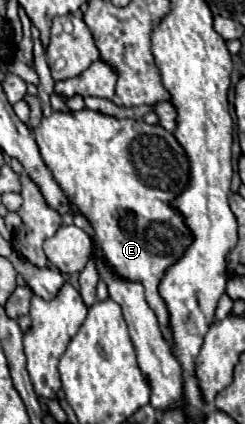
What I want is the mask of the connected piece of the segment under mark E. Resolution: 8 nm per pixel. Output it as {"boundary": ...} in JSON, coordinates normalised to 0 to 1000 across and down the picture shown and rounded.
{"boundary":[[[367,257],[318,267],[212,267],[204,276],[180,276],[139,309],[139,328],[180,389],[245,436],[269,469],[318,488],[318,498],[392,545],[424,625],[473,653],[588,672],[604,719],[637,738],[661,781],[694,790],[694,738],[645,691],[645,672],[686,630],[702,630],[784,573],[784,550],[759,535],[751,512],[702,488],[702,474],[759,446],[776,427],[776,389],[743,342],[653,295],[604,295],[555,281],[473,281]]]}

